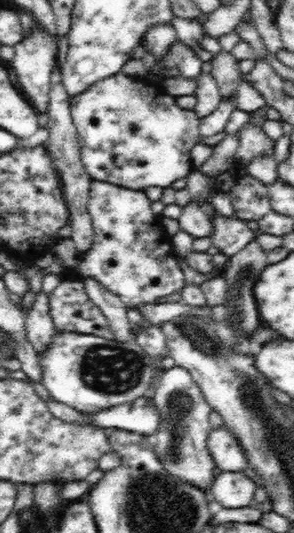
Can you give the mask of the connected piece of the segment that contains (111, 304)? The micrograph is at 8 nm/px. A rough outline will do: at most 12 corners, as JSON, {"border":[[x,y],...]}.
{"border":[[96,279],[83,283],[90,301],[108,319],[115,340],[129,341],[129,310]]}

